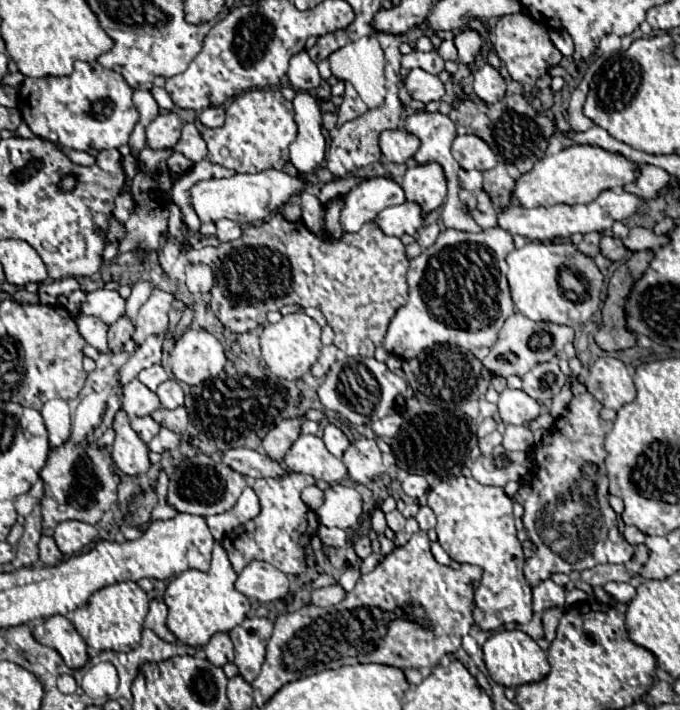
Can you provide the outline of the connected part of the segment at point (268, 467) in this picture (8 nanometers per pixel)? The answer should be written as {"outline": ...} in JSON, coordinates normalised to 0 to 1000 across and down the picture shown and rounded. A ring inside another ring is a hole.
{"outline":[[[349,630],[349,632],[334,632],[325,641],[325,649],[340,658],[343,663],[351,663],[354,669],[363,672],[413,672],[416,661],[407,649],[396,646],[393,641],[363,632],[363,630]]]}

